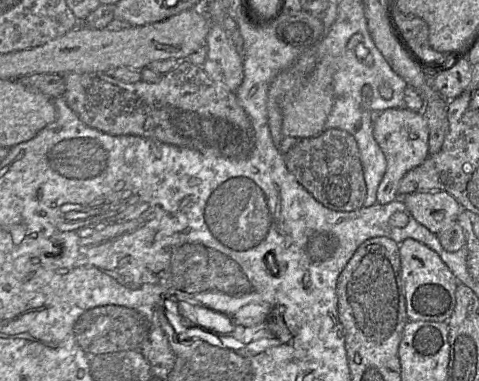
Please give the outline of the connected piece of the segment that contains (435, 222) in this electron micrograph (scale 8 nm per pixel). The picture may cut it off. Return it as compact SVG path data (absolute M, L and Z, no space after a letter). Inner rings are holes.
M443 191L411 193L401 200L413 218L435 235L456 223L462 210L457 200Z

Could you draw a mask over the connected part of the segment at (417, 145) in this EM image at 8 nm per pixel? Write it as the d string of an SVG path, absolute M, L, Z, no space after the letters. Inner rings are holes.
M391 108L381 112L373 123L373 137L385 155L387 166L377 190L377 203L388 204L397 198L403 176L424 162L429 156L429 131L421 112L407 108Z

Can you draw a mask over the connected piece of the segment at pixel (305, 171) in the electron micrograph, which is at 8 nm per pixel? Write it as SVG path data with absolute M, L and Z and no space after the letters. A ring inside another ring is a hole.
M328 129L318 136L300 139L283 158L297 181L323 206L338 212L352 212L364 206L367 188L359 150L348 132Z

